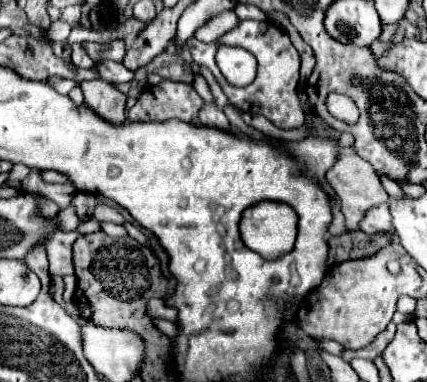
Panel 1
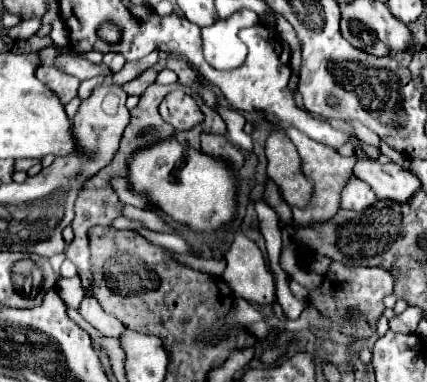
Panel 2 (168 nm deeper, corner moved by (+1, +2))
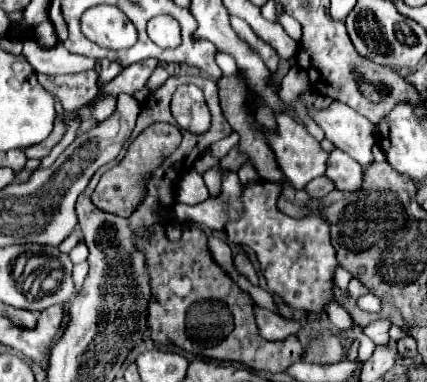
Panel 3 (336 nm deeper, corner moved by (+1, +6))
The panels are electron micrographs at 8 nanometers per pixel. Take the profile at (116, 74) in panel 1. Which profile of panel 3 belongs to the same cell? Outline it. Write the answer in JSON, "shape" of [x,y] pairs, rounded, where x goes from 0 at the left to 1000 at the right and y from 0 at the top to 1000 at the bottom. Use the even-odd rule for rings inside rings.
{"shape":[[[70,94],[52,99],[52,115],[56,115],[52,141],[75,168],[75,178],[84,188],[94,188],[94,194],[131,199],[131,194],[201,188],[201,183],[220,178],[220,157],[215,152],[173,147],[169,136],[155,136],[155,126],[145,126],[145,115],[131,115],[126,126],[103,131],[103,126],[89,126],[84,110]]]}

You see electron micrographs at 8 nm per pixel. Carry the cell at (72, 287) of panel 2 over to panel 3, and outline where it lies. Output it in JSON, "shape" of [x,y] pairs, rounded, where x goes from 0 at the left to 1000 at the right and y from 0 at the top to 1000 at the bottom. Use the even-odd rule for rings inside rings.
{"shape":[[[201,686],[173,696],[169,728],[173,728],[173,754],[178,754],[178,764],[192,754],[192,738],[197,738],[197,728],[201,728],[201,717],[206,717],[206,691],[201,691]]]}

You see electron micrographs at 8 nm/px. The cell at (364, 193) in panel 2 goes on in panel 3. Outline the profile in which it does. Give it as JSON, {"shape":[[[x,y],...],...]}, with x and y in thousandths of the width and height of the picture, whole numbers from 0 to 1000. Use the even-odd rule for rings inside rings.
{"shape":[[[792,387],[773,398],[763,461],[782,471],[782,487],[796,503],[829,503],[848,487],[848,435]]]}

